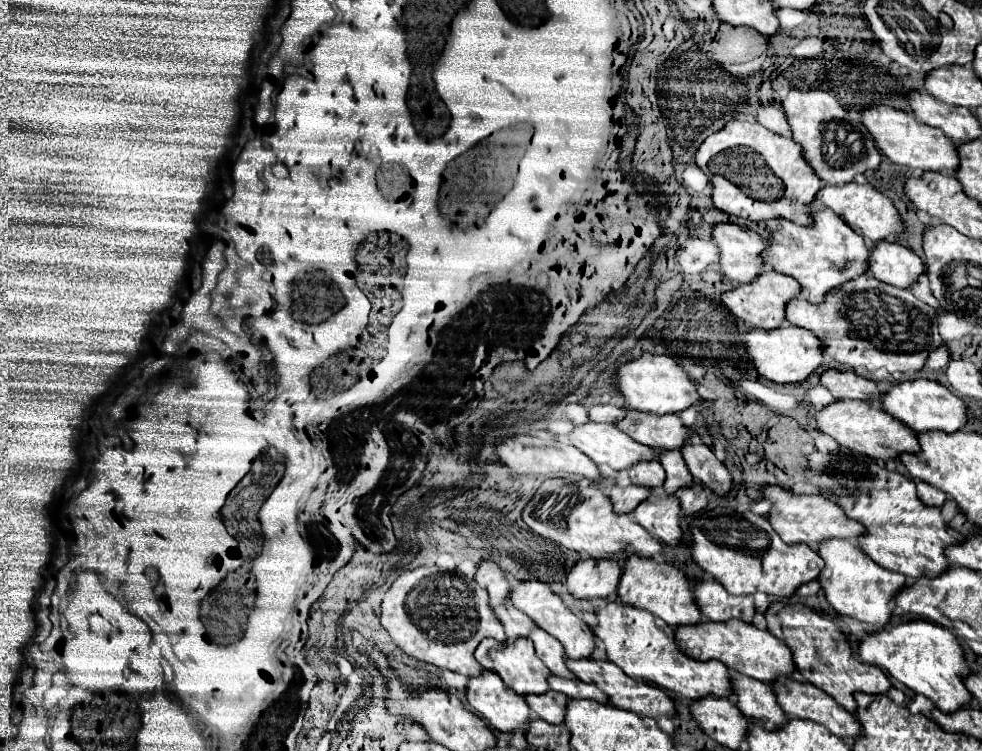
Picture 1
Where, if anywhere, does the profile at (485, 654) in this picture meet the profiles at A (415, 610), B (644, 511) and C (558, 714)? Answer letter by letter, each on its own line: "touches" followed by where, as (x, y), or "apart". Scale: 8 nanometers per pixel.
A: touches (479, 643)
B: apart
C: touches (536, 694)

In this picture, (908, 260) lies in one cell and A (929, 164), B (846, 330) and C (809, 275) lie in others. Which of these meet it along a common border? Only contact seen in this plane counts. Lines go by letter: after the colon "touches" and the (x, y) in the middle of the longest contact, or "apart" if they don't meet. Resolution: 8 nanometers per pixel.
A: apart
B: touches (886, 283)
C: touches (868, 262)

